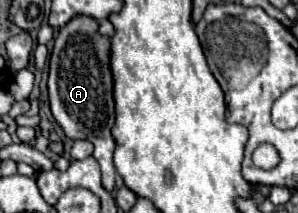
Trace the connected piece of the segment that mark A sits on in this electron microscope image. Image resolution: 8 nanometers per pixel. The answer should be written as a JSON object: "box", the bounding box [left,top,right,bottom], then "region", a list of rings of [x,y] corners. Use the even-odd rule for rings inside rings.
{"box":[48,16,116,192],"region":[[[86,16],[72,18],[54,38],[52,58],[50,58],[50,78],[48,78],[48,92],[50,92],[50,108],[56,122],[62,126],[64,134],[74,140],[90,140],[94,144],[94,158],[102,168],[102,186],[112,192],[116,168],[112,162],[114,156],[114,138],[110,128],[114,124],[114,98],[112,98],[112,74],[110,74],[110,38],[98,34],[96,20]]]}

